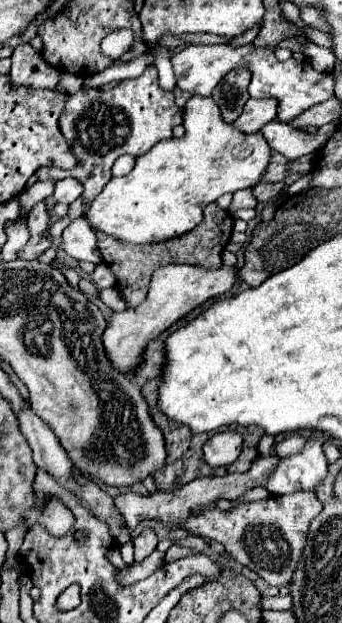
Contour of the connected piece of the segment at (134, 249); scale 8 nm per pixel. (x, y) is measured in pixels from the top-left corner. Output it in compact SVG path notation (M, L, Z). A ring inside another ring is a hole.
M211 204L211 206L207 206L203 210L203 222L199 226L195 226L195 230L191 230L191 232L179 236L179 238L171 238L171 242L129 244L129 242L119 242L117 238L107 238L107 234L99 234L97 230L95 230L95 236L97 236L99 252L101 252L103 260L105 260L105 264L111 268L111 272L117 278L117 290L119 290L119 294L127 302L127 308L135 308L147 296L147 286L149 286L153 270L157 270L163 264L193 264L193 266L203 266L203 268L217 268L217 266L221 266L221 252L227 246L227 242L231 240L231 232L233 232L233 216L227 210L217 208L217 204Z

